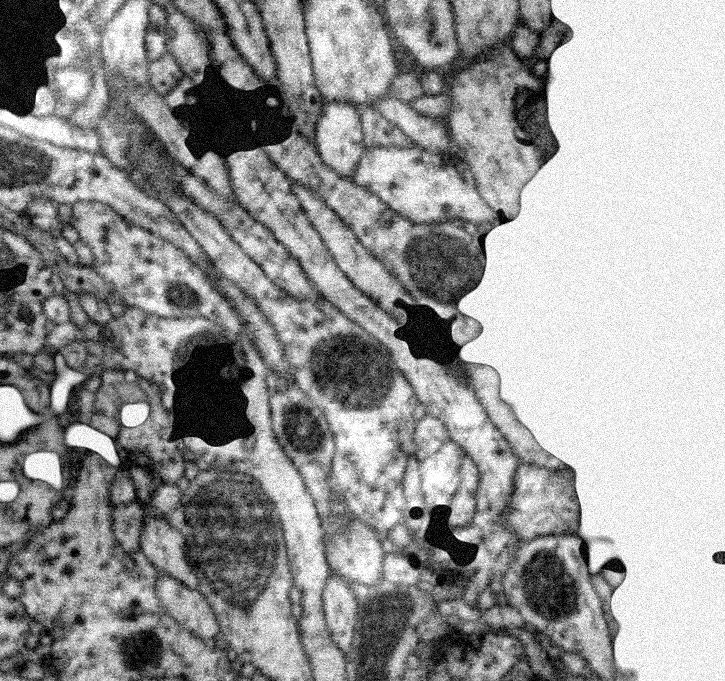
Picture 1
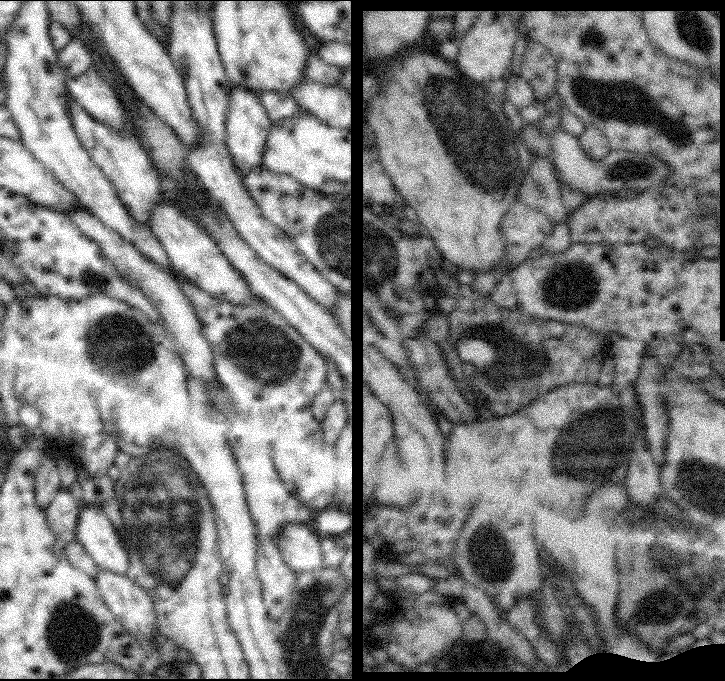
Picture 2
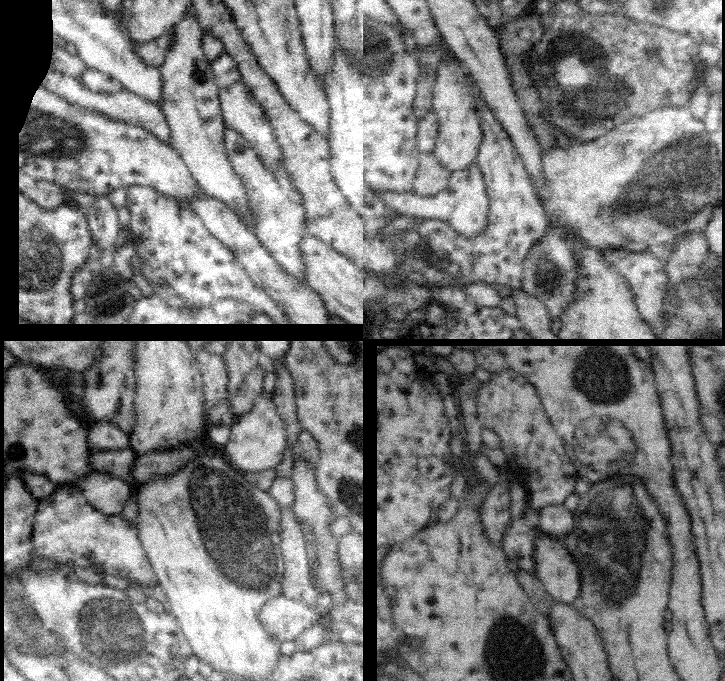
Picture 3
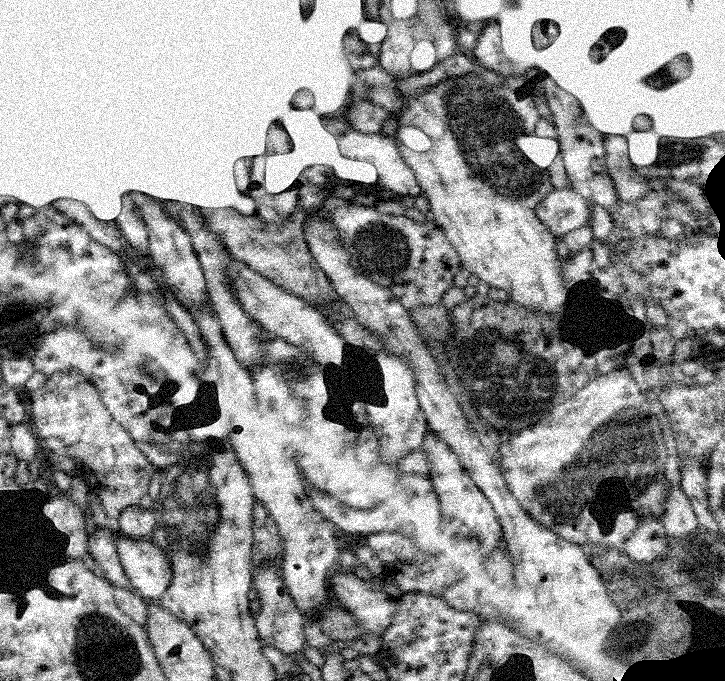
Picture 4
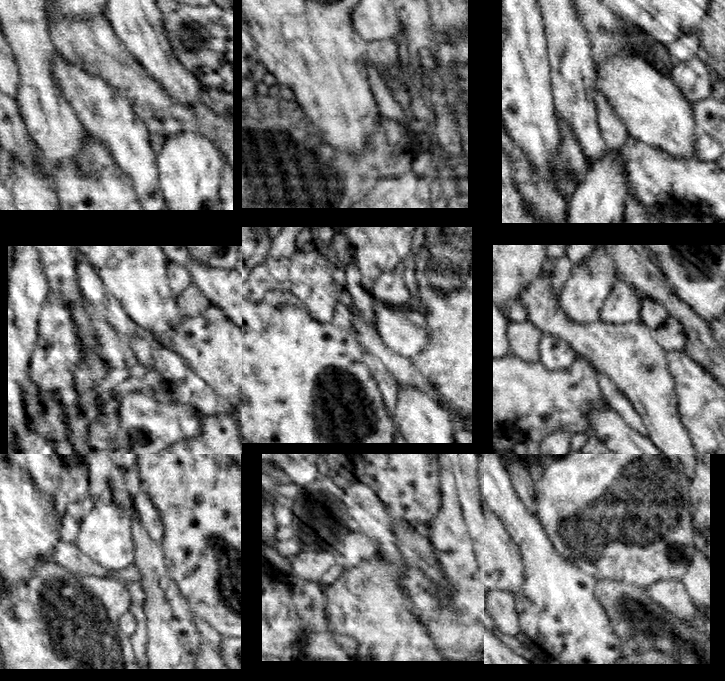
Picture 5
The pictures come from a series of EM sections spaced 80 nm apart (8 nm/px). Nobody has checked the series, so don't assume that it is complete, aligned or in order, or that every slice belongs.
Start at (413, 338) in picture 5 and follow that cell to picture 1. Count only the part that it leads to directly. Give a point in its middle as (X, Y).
(164, 546)

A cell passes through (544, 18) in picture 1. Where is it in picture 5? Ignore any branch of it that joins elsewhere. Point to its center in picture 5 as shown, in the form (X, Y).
(37, 460)

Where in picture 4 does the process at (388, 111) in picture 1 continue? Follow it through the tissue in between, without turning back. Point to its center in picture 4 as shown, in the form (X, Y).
(364, 116)

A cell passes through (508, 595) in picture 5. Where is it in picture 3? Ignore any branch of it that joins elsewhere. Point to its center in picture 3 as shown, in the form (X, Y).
(535, 319)

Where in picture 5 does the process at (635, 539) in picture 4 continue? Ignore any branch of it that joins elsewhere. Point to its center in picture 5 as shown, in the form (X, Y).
(672, 595)

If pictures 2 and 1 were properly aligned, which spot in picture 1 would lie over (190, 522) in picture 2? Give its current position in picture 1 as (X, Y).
(259, 536)

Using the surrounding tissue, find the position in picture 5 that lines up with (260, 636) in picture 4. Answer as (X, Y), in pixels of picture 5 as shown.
(37, 441)

